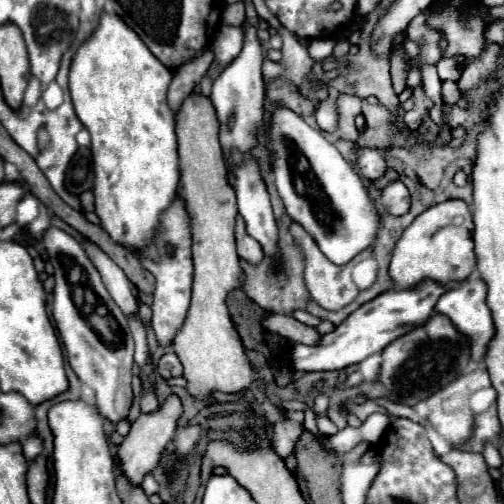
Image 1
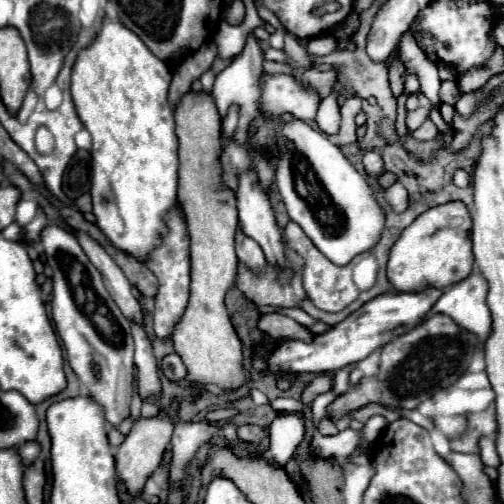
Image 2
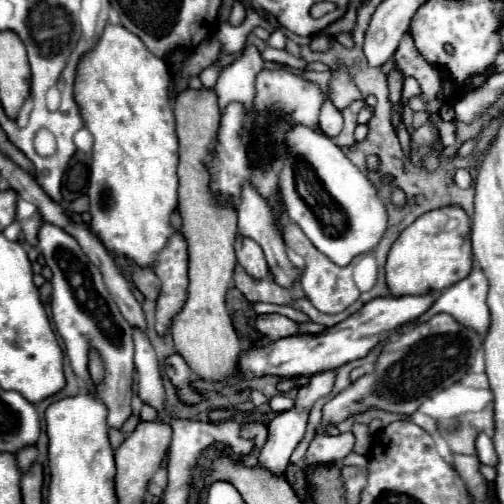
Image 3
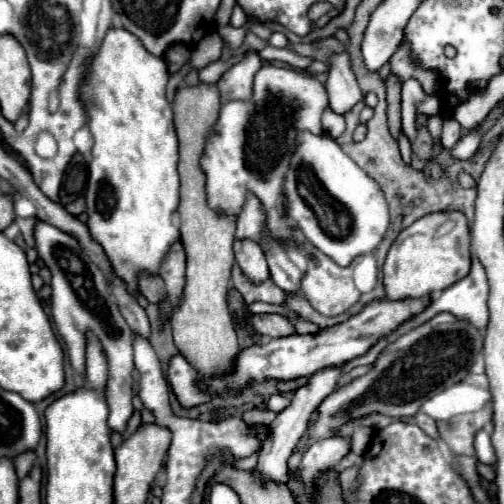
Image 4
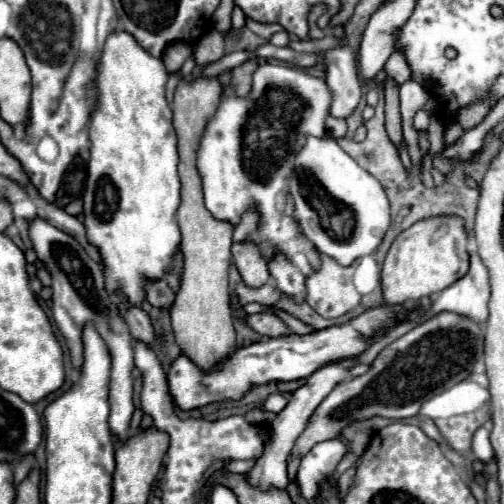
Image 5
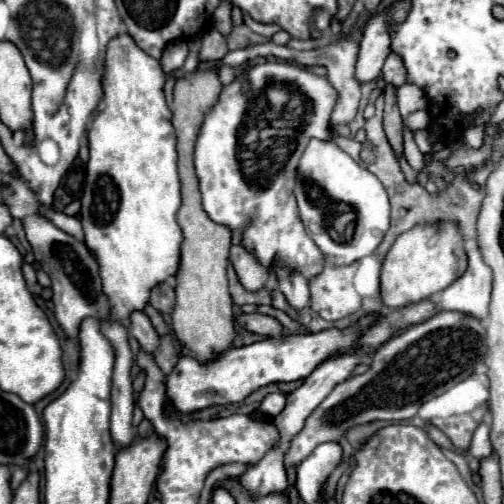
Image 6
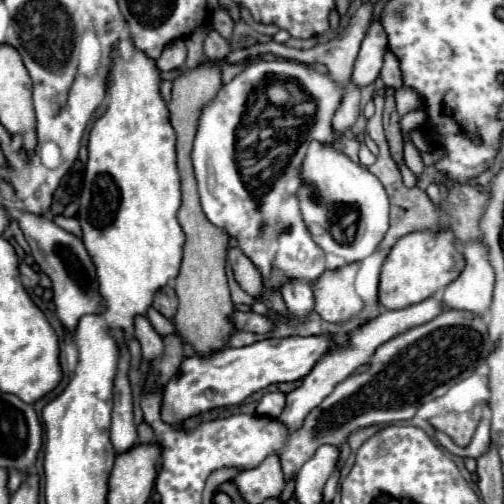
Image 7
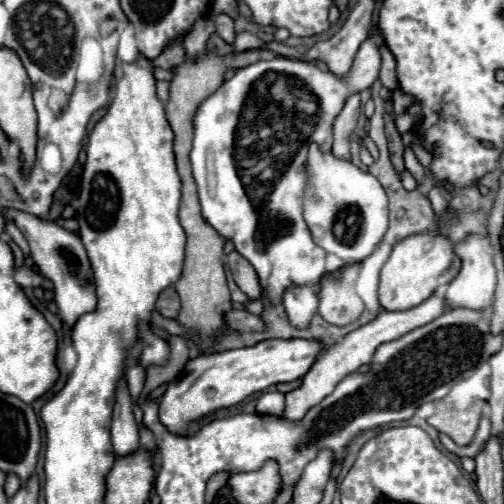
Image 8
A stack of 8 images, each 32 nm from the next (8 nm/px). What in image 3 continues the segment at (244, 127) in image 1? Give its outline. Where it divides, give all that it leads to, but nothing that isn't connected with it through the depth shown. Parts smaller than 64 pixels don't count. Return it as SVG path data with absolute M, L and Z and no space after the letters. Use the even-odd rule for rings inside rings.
M248 46L240 58L236 58L230 66L226 66L214 86L218 94L220 108L224 108L230 102L242 102L252 104L254 90L254 78L256 72L260 72L264 60L260 58L260 52L254 46Z

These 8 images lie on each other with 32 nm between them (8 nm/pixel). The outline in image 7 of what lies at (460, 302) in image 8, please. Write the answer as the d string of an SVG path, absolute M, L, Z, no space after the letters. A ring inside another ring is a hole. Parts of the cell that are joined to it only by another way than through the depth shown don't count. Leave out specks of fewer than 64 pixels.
M472 240L468 244L460 244L466 266L460 276L450 282L442 294L444 308L470 310L484 316L492 304L494 292L494 268L488 260L488 246L482 240Z

